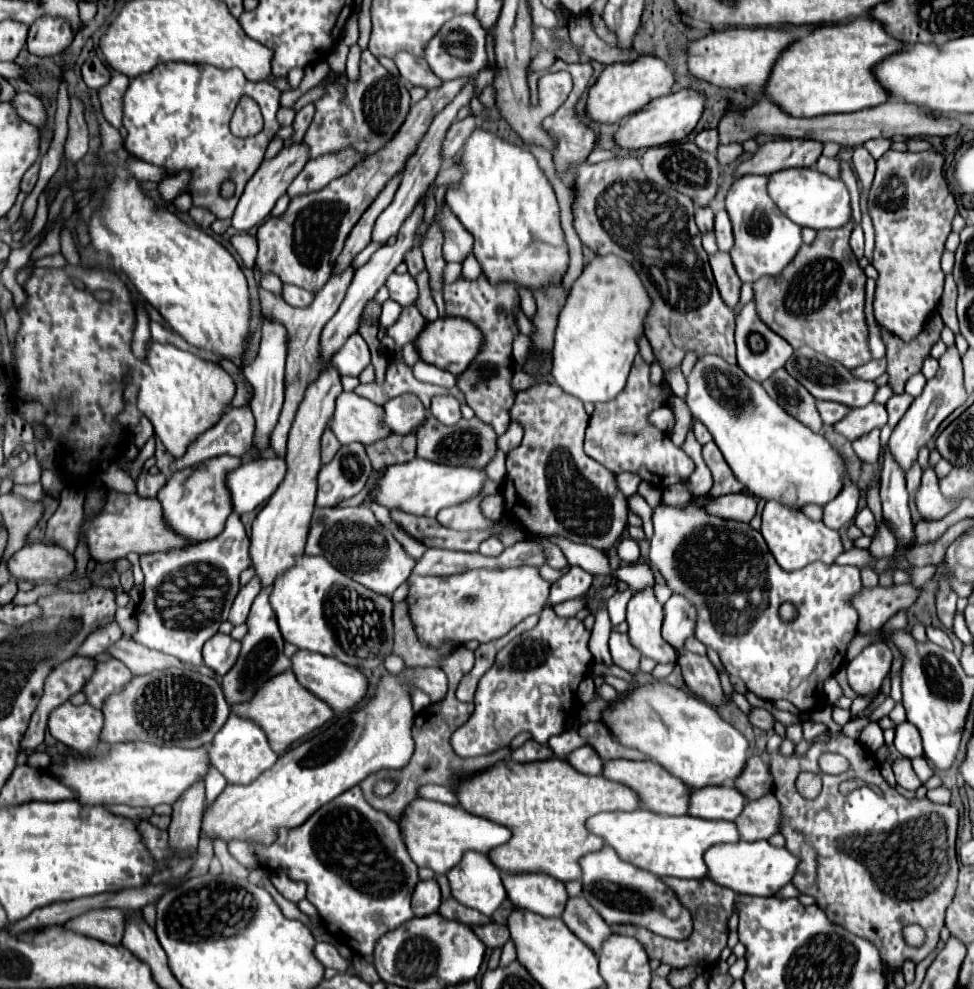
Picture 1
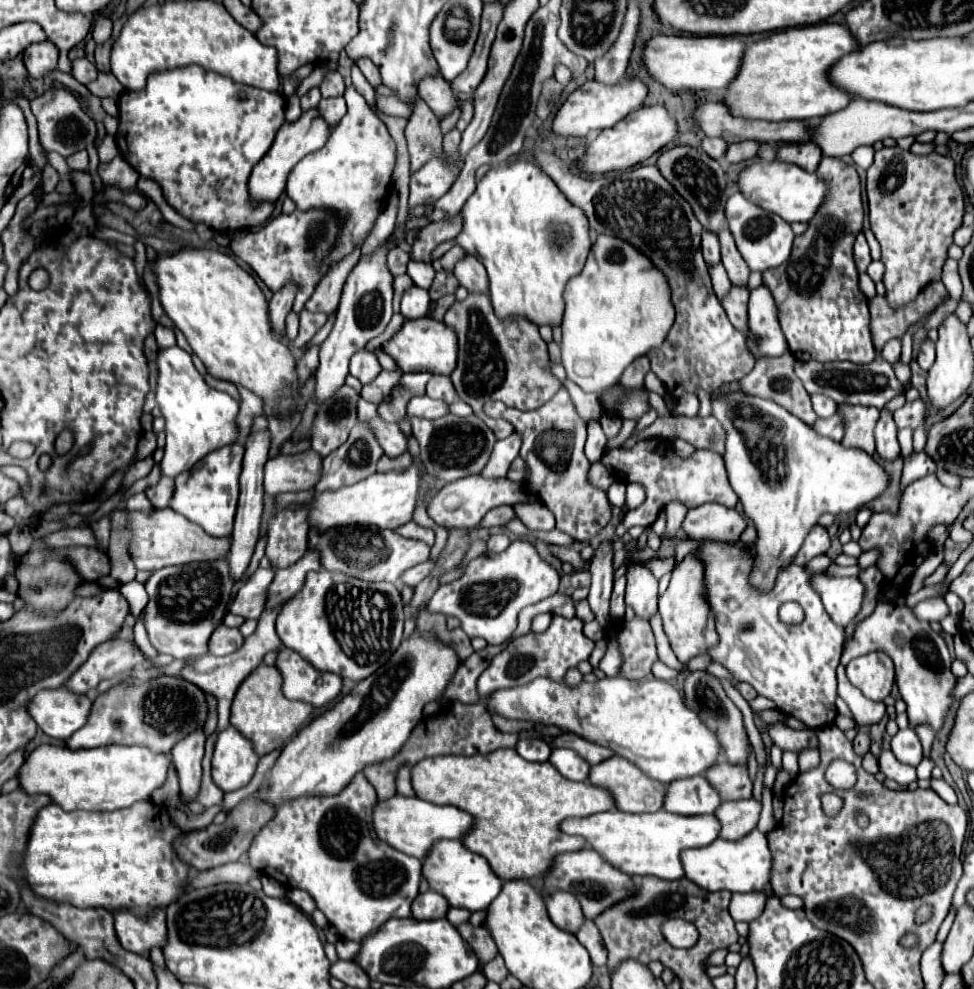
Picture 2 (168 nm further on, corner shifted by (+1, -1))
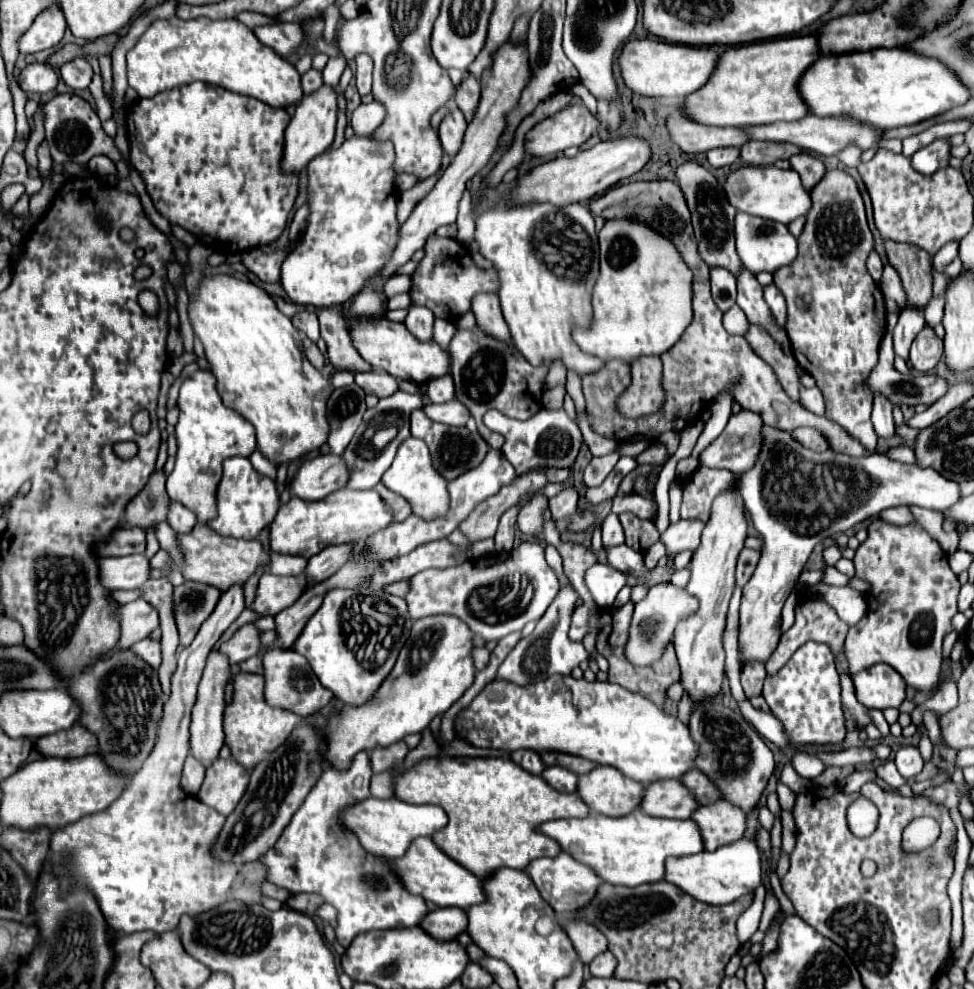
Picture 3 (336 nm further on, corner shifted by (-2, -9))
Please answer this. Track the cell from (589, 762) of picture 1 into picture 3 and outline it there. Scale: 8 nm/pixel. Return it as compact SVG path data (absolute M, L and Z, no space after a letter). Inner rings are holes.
M546 767L542 771L542 779L562 793L574 793L576 783L578 783L578 777L572 771L562 769L562 767Z

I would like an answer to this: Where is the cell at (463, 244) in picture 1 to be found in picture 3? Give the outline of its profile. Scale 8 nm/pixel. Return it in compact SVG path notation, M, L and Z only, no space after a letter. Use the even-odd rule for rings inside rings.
M480 293L472 301L472 311L476 315L476 323L490 337L498 337L498 341L512 341L510 329L502 317L500 301L494 293Z

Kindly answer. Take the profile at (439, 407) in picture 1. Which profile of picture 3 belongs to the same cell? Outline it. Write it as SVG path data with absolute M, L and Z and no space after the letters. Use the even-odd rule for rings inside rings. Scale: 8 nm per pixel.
M450 375L446 377L436 377L436 379L430 379L426 383L426 395L432 403L446 403L446 401L452 401L456 395L454 395L454 381Z

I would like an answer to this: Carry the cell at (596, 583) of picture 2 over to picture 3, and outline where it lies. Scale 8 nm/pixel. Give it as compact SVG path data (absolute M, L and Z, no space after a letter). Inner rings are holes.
M608 513L608 517L604 519L604 523L602 523L602 541L604 541L604 547L624 543L624 533L622 533L622 525L620 525L618 515Z

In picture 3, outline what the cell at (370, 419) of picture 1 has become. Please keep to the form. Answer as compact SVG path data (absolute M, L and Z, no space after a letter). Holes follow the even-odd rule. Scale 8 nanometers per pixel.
M410 437L400 445L394 463L382 475L382 485L388 487L390 491L394 491L396 495L404 497L410 503L412 513L416 517L422 517L424 521L444 517L448 513L448 509L450 509L450 497L448 497L448 489L446 489L448 481L434 469L432 461L430 461L428 447L426 447L426 443L422 439Z

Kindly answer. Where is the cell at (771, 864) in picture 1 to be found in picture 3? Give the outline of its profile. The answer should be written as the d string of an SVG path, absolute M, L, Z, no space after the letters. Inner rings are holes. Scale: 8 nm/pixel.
M750 839L732 841L712 853L702 851L690 857L670 857L670 861L666 861L666 881L708 905L726 905L750 893L760 885L760 871L760 853Z

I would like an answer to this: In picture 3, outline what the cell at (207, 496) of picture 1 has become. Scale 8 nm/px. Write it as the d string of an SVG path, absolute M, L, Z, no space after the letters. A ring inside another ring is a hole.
M230 457L224 461L224 475L218 485L218 517L208 525L224 535L224 537L240 537L240 539L256 539L262 529L266 529L280 507L280 495L276 483L260 475L250 459L246 457Z

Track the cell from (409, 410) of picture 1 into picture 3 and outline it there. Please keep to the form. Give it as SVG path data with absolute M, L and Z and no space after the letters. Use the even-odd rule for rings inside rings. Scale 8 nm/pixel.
M458 399L448 401L448 403L440 403L440 405L428 403L428 405L424 405L424 411L432 421L444 423L444 425L464 427L466 421L470 419L470 411Z

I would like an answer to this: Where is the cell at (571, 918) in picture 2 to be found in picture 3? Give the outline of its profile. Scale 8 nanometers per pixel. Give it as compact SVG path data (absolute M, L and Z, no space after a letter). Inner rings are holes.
M564 919L564 929L584 965L608 949L606 937L590 923L584 923L580 919Z

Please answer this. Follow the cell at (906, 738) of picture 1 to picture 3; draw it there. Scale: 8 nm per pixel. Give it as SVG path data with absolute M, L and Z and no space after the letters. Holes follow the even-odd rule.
M900 747L896 757L894 757L894 763L896 763L900 775L906 777L906 779L916 777L922 771L922 765L924 765L922 755L916 747Z

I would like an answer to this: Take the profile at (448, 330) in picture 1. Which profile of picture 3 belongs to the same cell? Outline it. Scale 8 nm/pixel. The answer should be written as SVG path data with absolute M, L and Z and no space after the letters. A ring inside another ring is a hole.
M382 317L382 321L376 321L376 325L354 325L354 333L350 333L354 349L368 361L374 369L386 371L396 379L406 379L414 383L426 383L430 379L442 377L448 373L450 357L444 349L438 347L438 343L420 343L414 339L414 335L406 329L404 323L390 321Z

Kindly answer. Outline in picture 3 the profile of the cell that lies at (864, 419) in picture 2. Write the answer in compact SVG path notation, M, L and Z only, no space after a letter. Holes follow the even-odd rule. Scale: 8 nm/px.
M840 169L828 171L810 191L810 197L812 207L806 215L804 231L798 237L798 257L790 263L790 267L786 265L774 271L774 285L784 293L788 303L786 331L792 341L794 357L798 365L816 379L816 385L824 393L826 417L842 425L852 437L860 439L866 449L874 451L878 437L870 421L872 397L866 393L866 389L862 389L862 381L870 377L870 369L874 369L878 363L878 347L886 327L884 297L878 289L878 283L874 283L866 269L866 259L870 251L874 251L874 237L868 229L858 185L848 173Z

